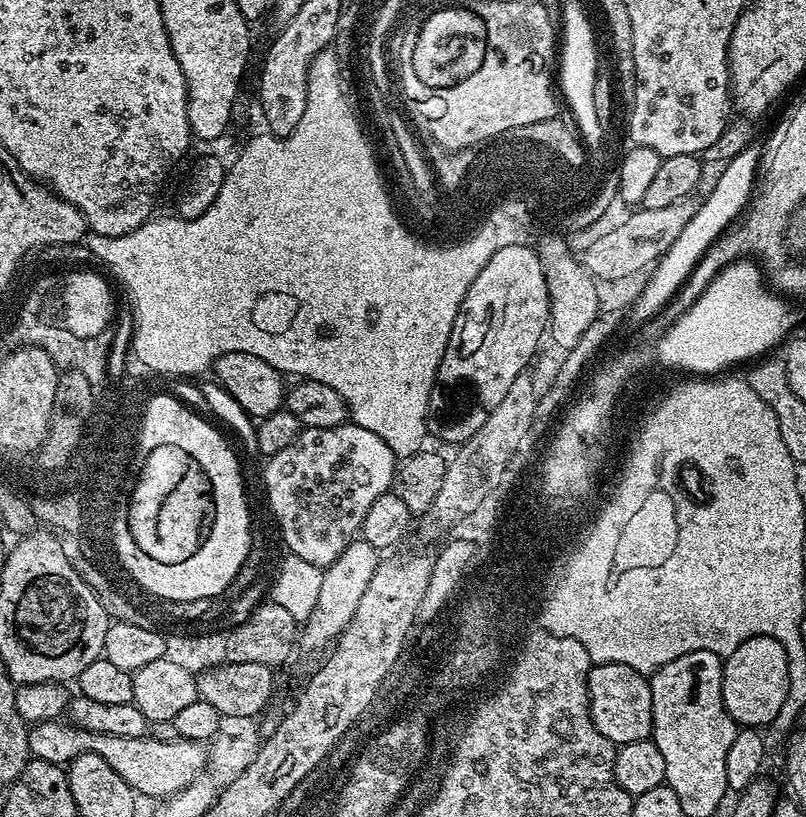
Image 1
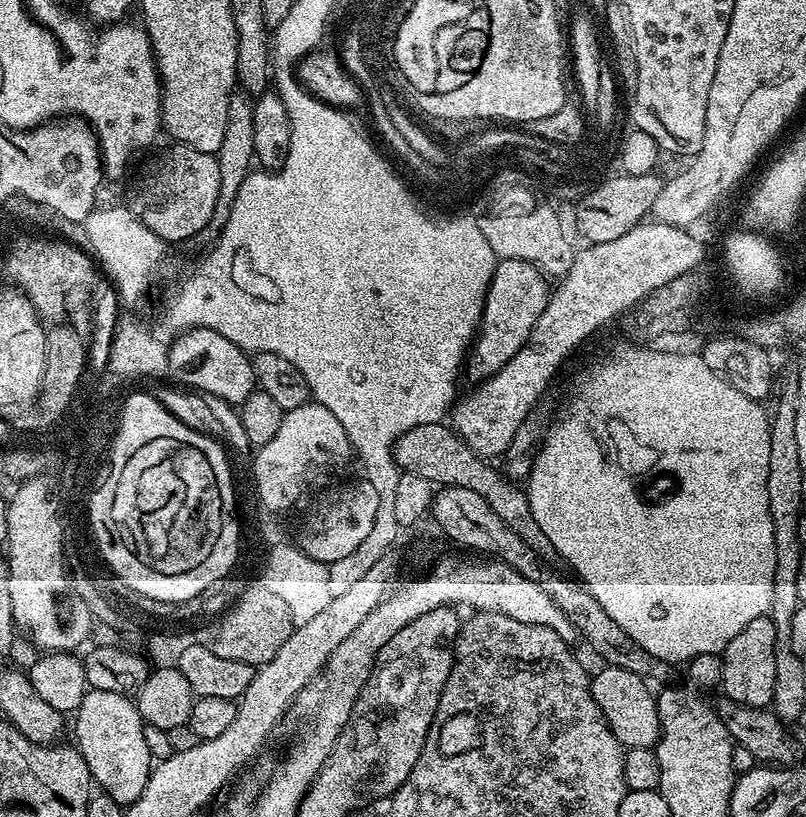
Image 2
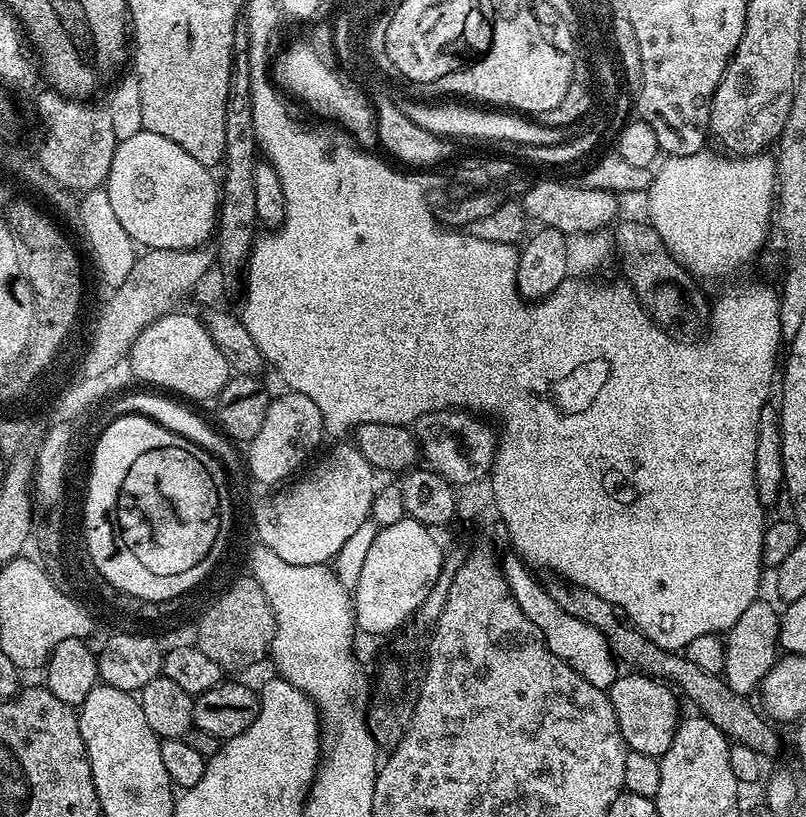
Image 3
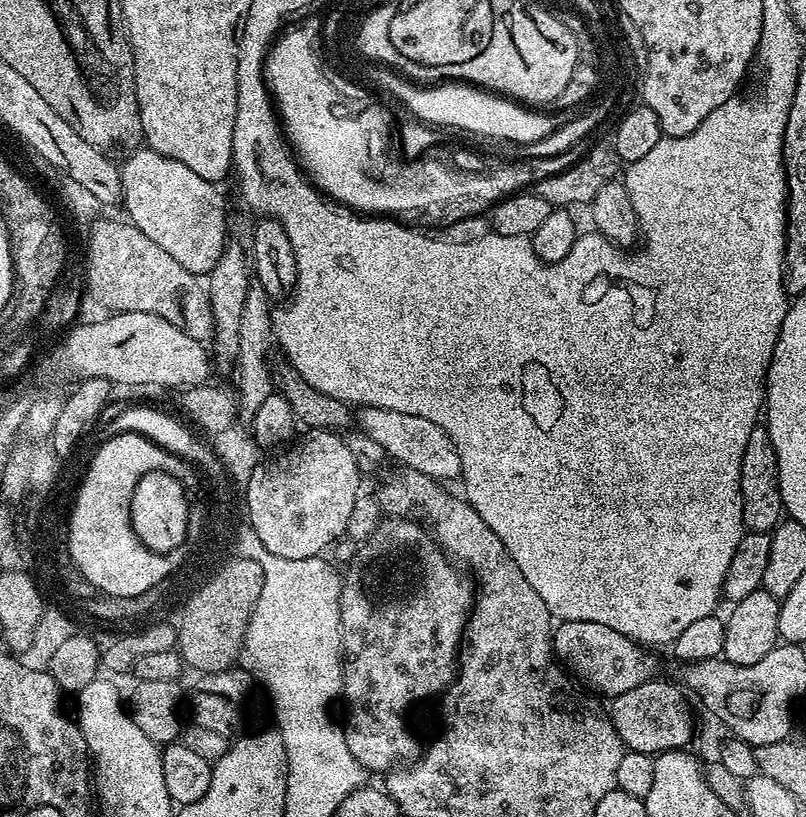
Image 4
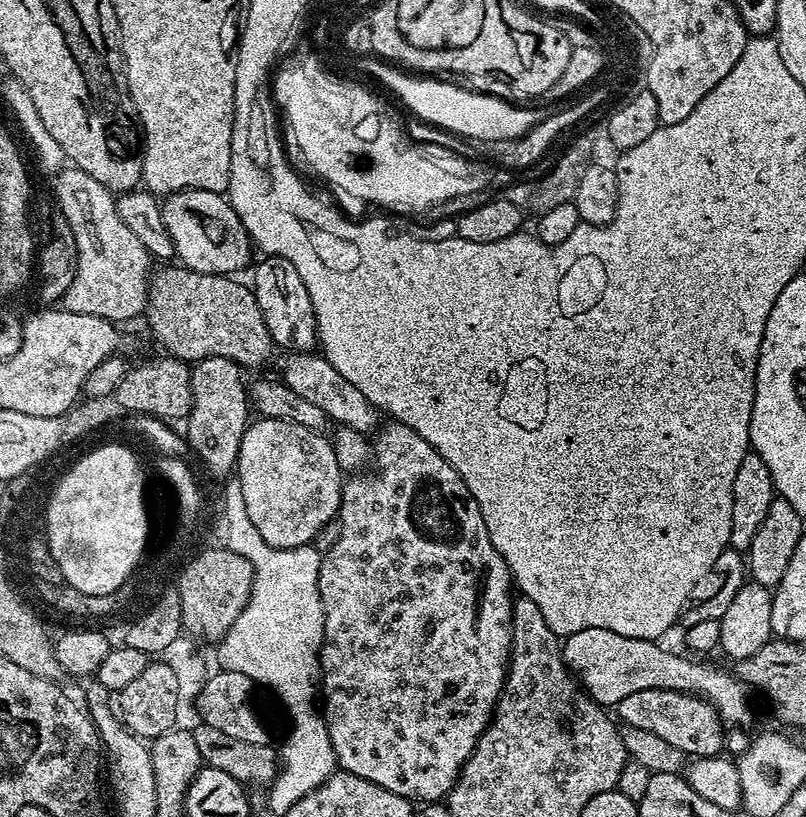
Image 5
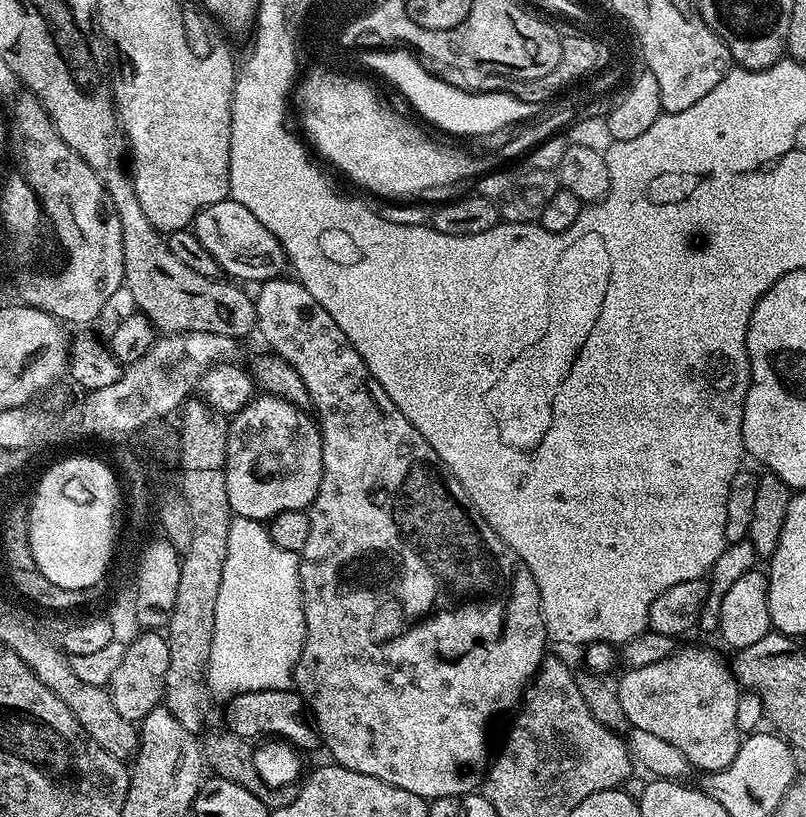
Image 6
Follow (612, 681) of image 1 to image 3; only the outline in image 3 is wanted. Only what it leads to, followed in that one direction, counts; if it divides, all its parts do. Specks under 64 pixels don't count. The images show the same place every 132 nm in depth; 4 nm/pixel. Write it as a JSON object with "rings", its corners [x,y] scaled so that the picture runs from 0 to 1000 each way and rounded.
{"rings":[[[766,826],[758,842],[753,843],[774,909],[792,923],[806,923],[815,928],[824,925],[826,918],[831,918],[831,908],[836,908],[839,887],[846,880],[846,870],[839,863],[840,848],[828,836],[805,826],[779,826],[784,827]]]}

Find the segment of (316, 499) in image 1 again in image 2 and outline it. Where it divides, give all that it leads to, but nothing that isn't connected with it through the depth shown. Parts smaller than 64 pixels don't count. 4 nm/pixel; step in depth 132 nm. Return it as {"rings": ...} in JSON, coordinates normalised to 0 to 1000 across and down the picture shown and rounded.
{"rings":[[[383,492],[352,507],[350,521],[345,521],[335,541],[316,550],[310,569],[318,574],[328,612],[337,622],[352,622],[367,607],[381,608],[396,588],[419,576],[438,558],[437,542],[429,536],[429,526],[424,526],[424,517],[404,497]]]}

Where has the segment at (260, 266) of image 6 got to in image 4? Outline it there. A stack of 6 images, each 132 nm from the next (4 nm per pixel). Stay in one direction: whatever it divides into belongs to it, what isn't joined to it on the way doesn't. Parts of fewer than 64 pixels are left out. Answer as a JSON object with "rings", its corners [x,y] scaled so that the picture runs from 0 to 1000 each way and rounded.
{"rings":[[[179,179],[160,187],[148,202],[150,228],[153,230],[153,253],[160,262],[160,271],[176,282],[181,290],[200,301],[211,316],[225,322],[247,338],[257,337],[269,323],[278,300],[283,296],[283,257],[278,255],[278,245],[264,222],[246,215],[226,198],[206,195],[187,181]]]}

